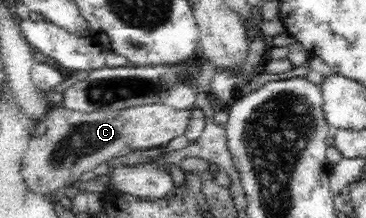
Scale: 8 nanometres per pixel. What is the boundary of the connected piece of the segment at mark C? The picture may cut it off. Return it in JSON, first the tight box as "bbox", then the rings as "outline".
{"bbox":[22,102,192,194],"outline":[[[162,102],[148,105],[125,107],[116,111],[72,111],[61,105],[53,105],[42,119],[46,125],[44,135],[32,135],[22,160],[22,177],[28,191],[36,194],[57,193],[62,187],[73,185],[81,176],[89,176],[92,171],[109,157],[149,147],[164,146],[174,137],[184,135],[192,119],[192,108],[186,110],[168,107]]]}

